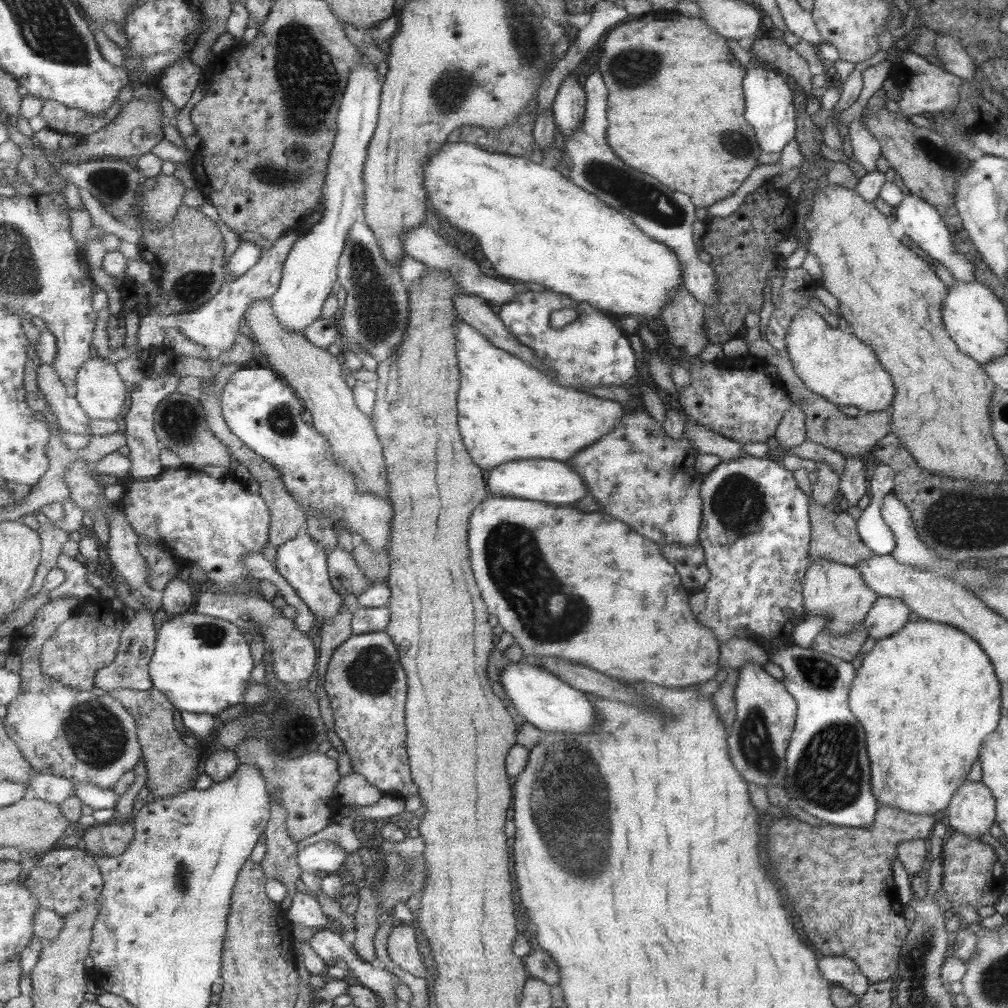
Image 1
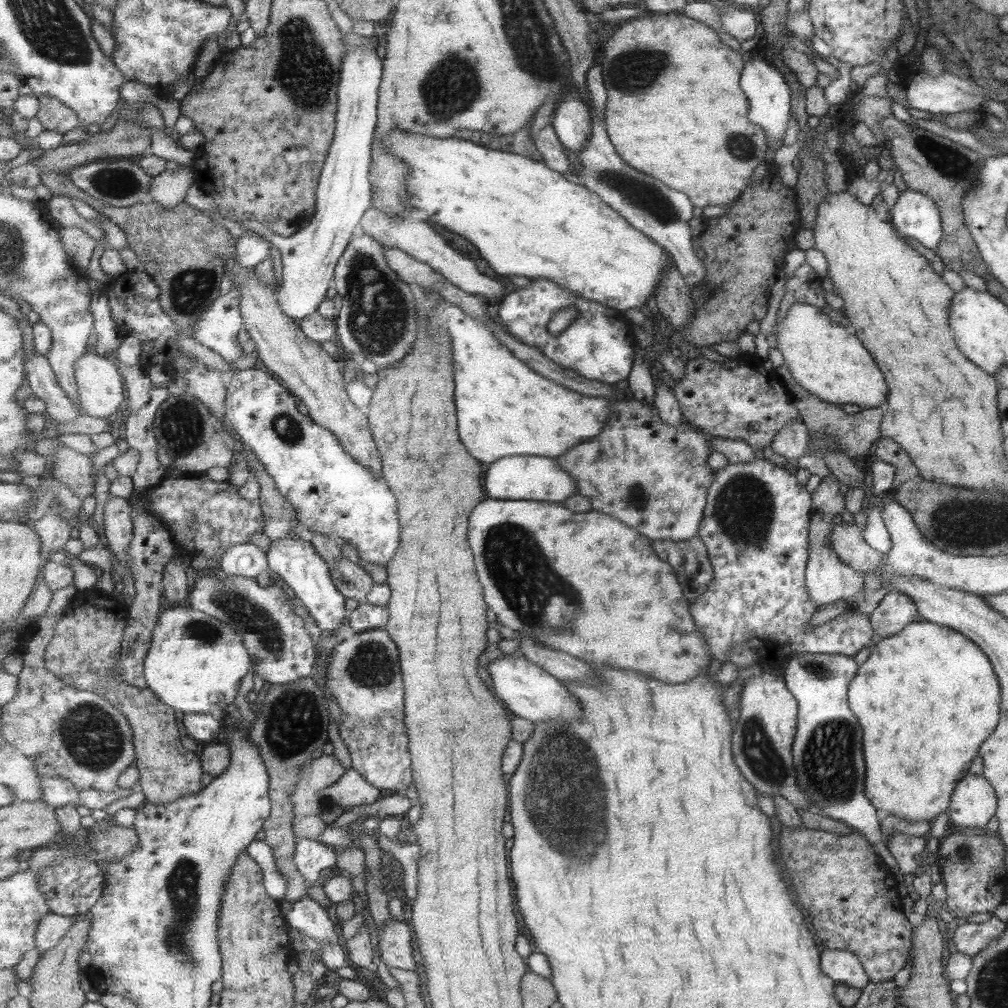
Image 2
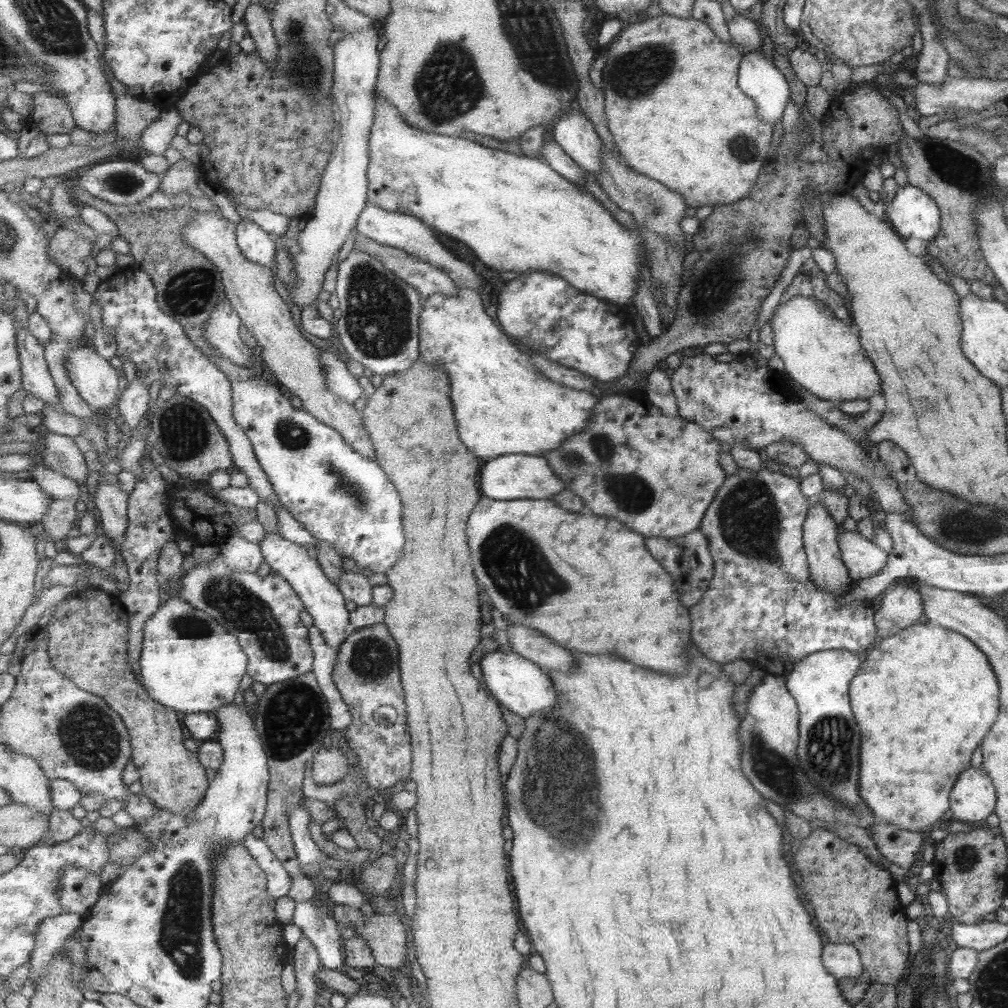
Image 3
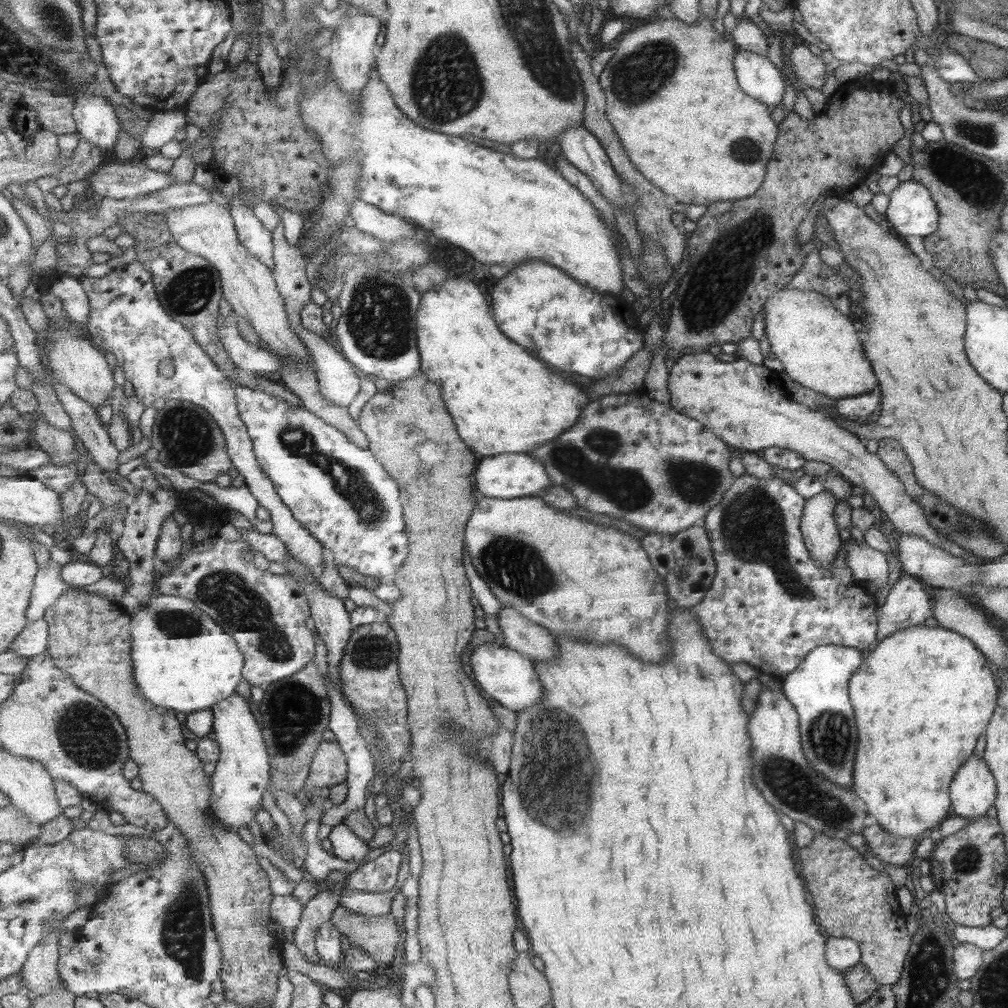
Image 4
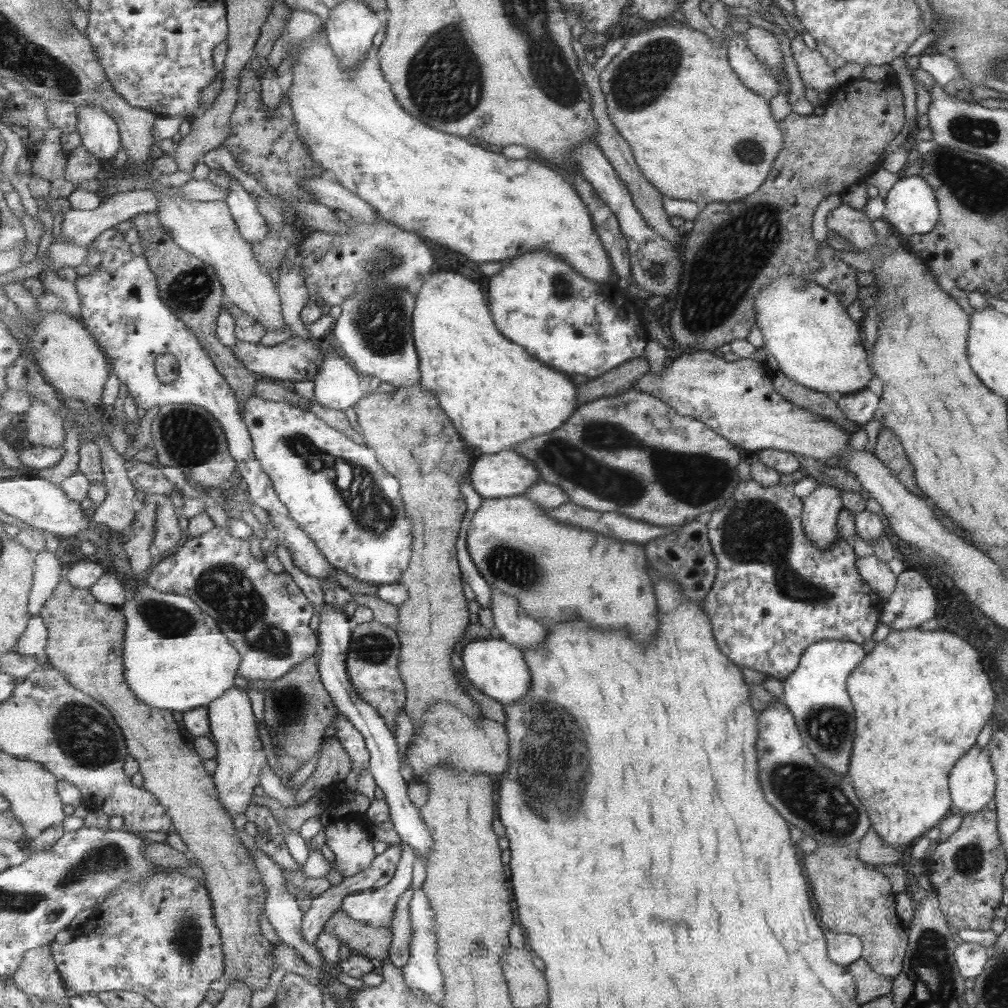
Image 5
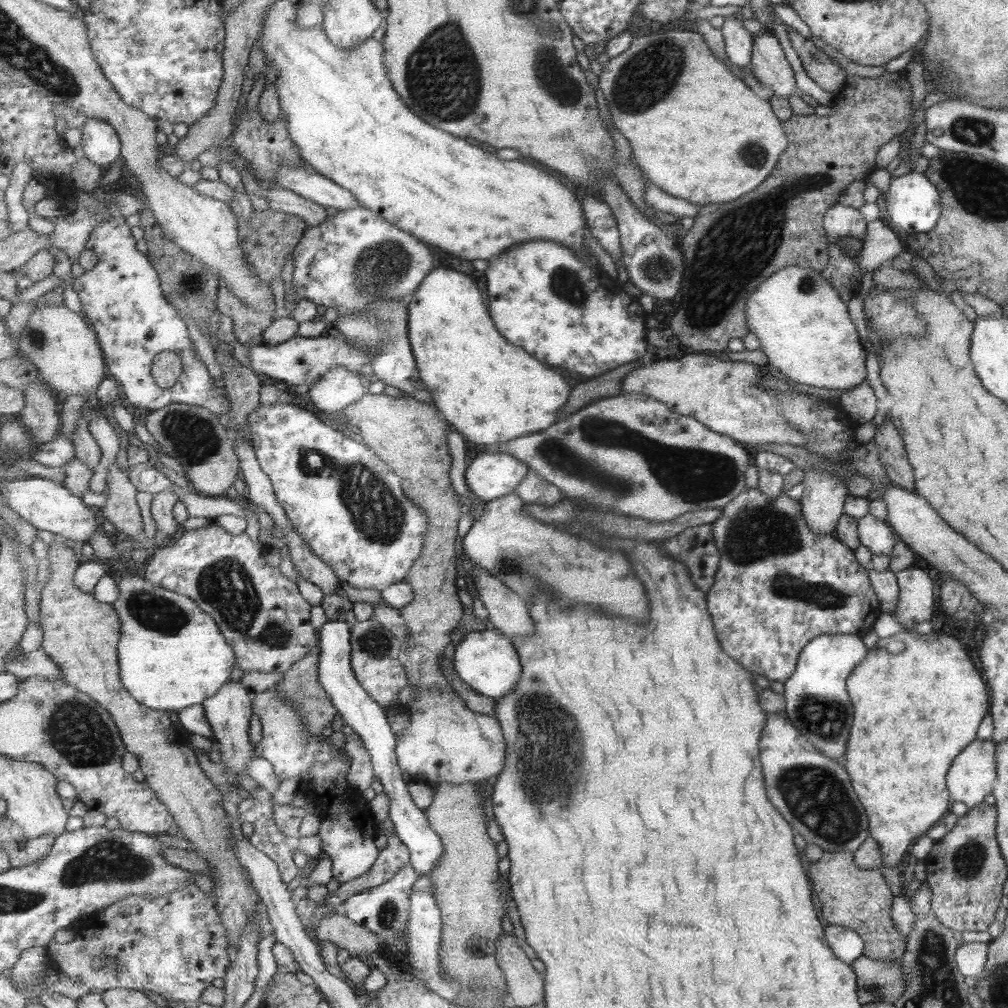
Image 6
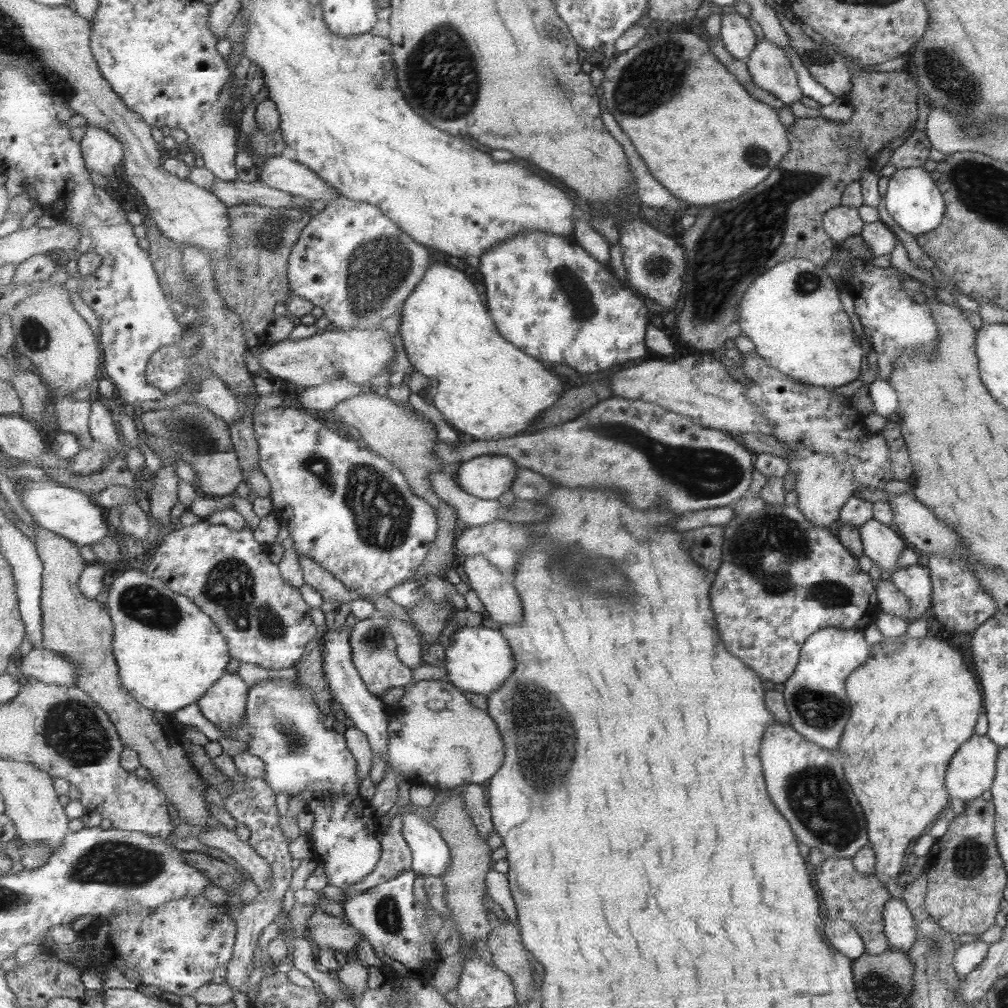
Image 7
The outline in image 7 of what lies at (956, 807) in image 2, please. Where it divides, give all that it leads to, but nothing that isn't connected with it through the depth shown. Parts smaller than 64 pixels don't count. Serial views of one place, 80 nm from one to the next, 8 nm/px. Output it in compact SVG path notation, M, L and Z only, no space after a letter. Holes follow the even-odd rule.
M973 735L961 745L956 755L948 764L945 774L945 786L949 789L950 798L959 798L963 802L972 801L980 794L989 790L996 777L996 758L999 756L999 747L986 736Z

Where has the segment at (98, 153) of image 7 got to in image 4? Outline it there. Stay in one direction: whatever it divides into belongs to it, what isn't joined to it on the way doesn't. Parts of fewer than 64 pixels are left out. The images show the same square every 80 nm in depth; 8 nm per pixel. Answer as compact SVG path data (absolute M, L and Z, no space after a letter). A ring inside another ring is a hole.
M84 95L76 99L75 122L87 142L103 152L115 150L122 133L122 124L109 98Z

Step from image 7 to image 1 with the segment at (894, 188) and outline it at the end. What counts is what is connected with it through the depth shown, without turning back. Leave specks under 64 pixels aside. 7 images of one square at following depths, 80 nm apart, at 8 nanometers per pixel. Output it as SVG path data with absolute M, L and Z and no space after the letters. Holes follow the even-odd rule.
M908 193L904 195L892 213L895 215L895 220L903 226L903 234L908 236L923 252L926 252L929 258L931 257L945 266L955 281L961 283L975 281L974 266L969 263L969 260L965 259L965 256L953 256L952 236L949 234L948 228L936 207L925 202L925 199L920 196Z

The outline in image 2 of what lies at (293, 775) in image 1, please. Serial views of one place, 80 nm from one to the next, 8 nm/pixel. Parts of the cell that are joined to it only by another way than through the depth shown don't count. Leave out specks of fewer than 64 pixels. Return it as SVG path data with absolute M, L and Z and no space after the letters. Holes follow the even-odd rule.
M322 755L315 760L309 760L309 763L303 767L299 784L292 794L296 814L294 832L298 840L301 840L301 838L311 838L312 840L319 841L321 836L323 836L323 832L328 830L329 825L324 820L321 820L319 816L321 807L325 805L325 802L328 803L323 796L320 796L320 790L325 790L325 788L333 786L333 784L337 783L347 772L348 770L345 766L333 755Z

